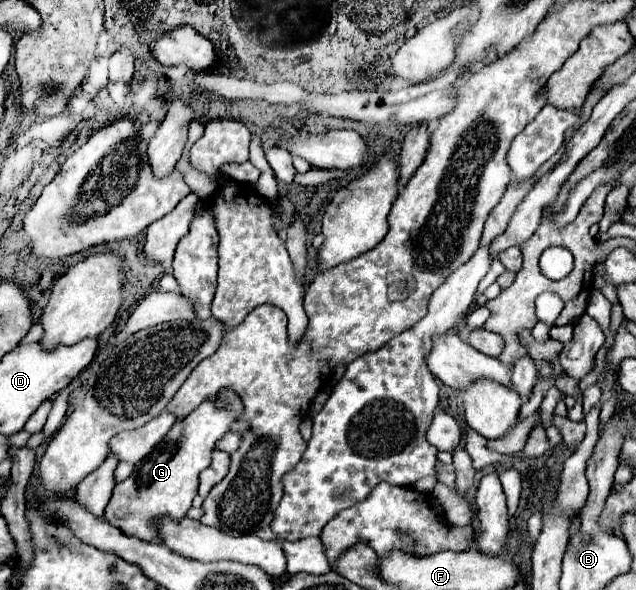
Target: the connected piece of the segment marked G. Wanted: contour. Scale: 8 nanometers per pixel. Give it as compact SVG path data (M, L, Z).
M223 389L219 393L219 401L223 403L223 407L209 399L203 401L185 419L177 421L165 435L165 439L157 445L157 449L151 451L143 461L139 461L125 481L115 485L113 497L105 509L105 519L111 525L143 541L157 541L157 533L151 527L151 521L155 517L171 515L173 519L179 519L189 511L191 501L197 495L199 473L209 467L217 441L231 429L231 425L243 413L243 403L235 395L235 391Z

